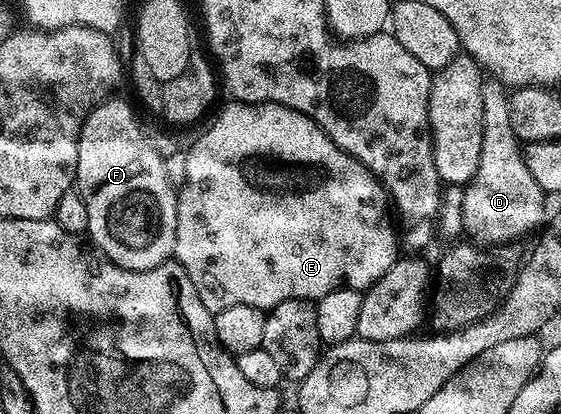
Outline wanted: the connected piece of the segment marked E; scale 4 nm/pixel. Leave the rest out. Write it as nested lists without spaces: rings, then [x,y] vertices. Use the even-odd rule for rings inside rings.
[[[230,101],[230,106],[225,106],[221,110],[221,115],[198,136],[193,142],[193,147],[189,150],[189,155],[185,158],[185,183],[180,183],[179,193],[177,195],[177,223],[175,224],[175,248],[173,253],[175,260],[187,272],[187,276],[191,276],[191,284],[195,284],[195,292],[199,292],[199,300],[203,300],[203,304],[210,312],[216,312],[223,308],[231,308],[231,304],[251,304],[255,308],[263,311],[270,311],[274,306],[278,306],[283,300],[291,300],[292,298],[303,298],[306,300],[316,300],[327,296],[327,292],[335,292],[343,288],[351,288],[352,290],[366,291],[370,286],[374,286],[379,280],[379,276],[383,276],[383,272],[387,272],[387,268],[391,268],[391,264],[396,262],[399,257],[399,238],[395,233],[395,226],[389,223],[389,214],[391,218],[391,206],[387,201],[384,186],[381,181],[375,177],[362,162],[357,162],[347,152],[340,150],[326,134],[321,131],[319,124],[315,124],[315,120],[311,120],[307,116],[303,116],[299,112],[295,112],[291,108],[287,108],[283,104],[275,104],[274,102],[238,102]]]

